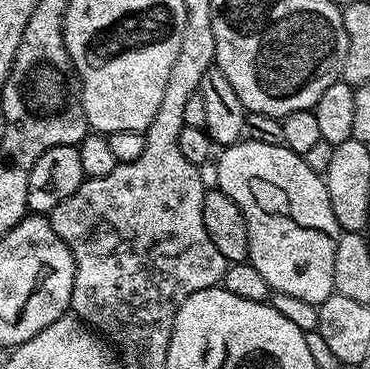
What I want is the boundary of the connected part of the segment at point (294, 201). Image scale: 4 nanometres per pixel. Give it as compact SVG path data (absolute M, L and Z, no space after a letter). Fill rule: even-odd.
M245 138L239 144L229 144L215 161L215 187L238 202L238 210L246 218L246 230L250 238L248 260L266 278L273 293L281 292L292 300L319 306L334 295L334 254L342 229L335 220L330 194L321 173L310 170L302 156L291 152L284 145L266 145L265 142Z

